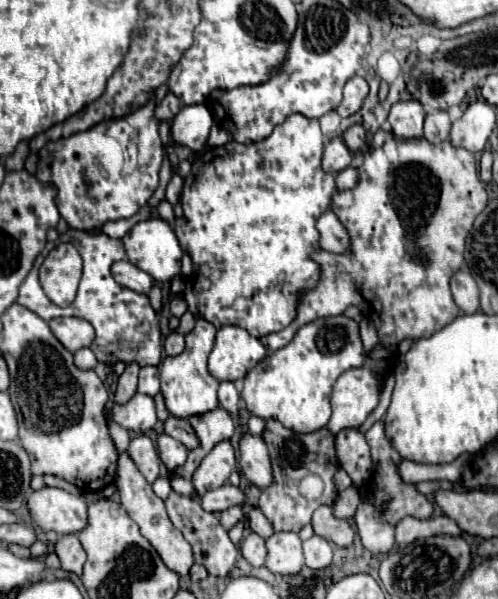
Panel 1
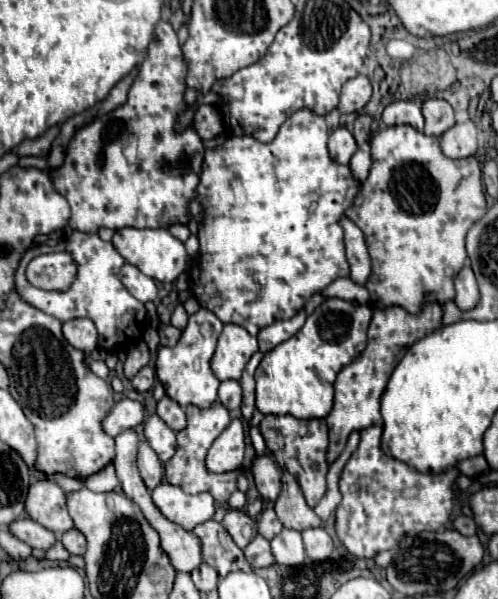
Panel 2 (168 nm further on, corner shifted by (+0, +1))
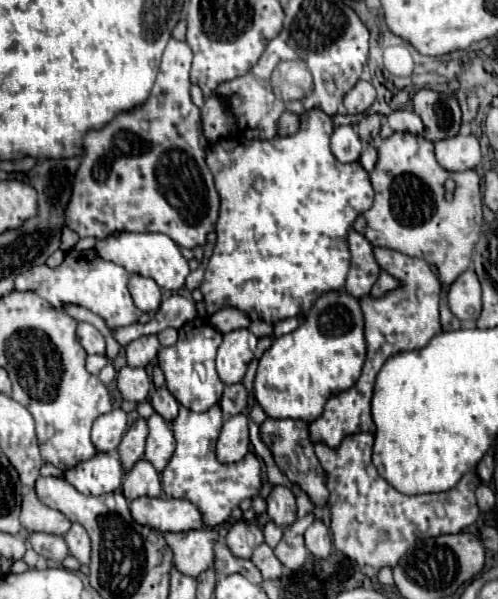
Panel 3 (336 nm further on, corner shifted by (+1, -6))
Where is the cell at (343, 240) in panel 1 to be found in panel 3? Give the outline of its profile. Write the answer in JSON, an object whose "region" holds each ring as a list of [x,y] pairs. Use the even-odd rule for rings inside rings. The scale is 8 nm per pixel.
{"region":[[[357,231],[349,233],[349,249],[351,249],[351,269],[345,281],[345,291],[353,297],[361,299],[367,295],[377,281],[381,267],[375,261],[373,245]]]}

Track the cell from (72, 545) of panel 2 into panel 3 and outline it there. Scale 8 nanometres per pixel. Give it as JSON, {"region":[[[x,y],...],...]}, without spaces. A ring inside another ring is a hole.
{"region":[[[73,523],[71,529],[65,533],[65,541],[69,545],[69,551],[73,557],[79,559],[79,563],[89,563],[91,555],[91,543],[85,527],[81,523]]]}

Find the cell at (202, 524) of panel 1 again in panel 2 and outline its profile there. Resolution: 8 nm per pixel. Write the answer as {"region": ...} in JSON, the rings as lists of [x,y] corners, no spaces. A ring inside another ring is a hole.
{"region":[[[206,520],[190,530],[200,540],[202,562],[212,566],[220,578],[232,570],[240,570],[244,562],[242,550],[232,542],[230,534],[216,520]]]}

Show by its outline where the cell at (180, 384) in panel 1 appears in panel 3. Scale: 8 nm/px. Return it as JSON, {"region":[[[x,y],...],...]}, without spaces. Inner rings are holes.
{"region":[[[195,317],[179,329],[179,339],[175,345],[159,349],[159,365],[165,373],[167,389],[187,409],[203,411],[221,401],[225,385],[215,371],[215,353],[221,345],[221,337],[223,335],[205,317]]]}

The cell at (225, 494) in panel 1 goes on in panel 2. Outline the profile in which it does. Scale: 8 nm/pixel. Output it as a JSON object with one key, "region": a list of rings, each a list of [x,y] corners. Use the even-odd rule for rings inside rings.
{"region":[[[162,482],[160,486],[156,486],[156,490],[152,490],[152,500],[168,520],[180,524],[186,530],[210,520],[216,512],[216,502],[212,494],[202,492],[190,496],[168,482]]]}

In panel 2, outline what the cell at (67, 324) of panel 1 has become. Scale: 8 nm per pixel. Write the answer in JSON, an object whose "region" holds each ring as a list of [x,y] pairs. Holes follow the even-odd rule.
{"region":[[[76,318],[76,320],[66,320],[62,324],[62,334],[64,338],[78,350],[90,354],[96,344],[98,344],[98,332],[92,320],[88,318]]]}

